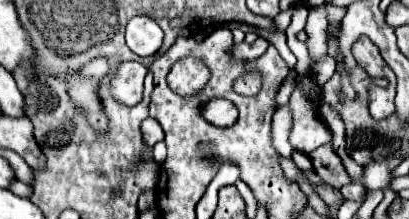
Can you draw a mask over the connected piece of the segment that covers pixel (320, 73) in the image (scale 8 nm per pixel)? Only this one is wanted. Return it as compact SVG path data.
M327 56L327 58L321 58L321 60L311 60L313 62L313 74L315 74L315 80L319 82L319 86L325 84L325 80L329 80L333 76L333 58Z

